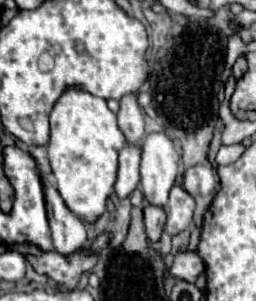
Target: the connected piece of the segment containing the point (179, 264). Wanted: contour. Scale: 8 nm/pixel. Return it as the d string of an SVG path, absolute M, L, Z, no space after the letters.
M181 250L175 256L173 266L167 270L167 276L195 284L203 270L205 270L205 264L203 264L203 260L199 258L197 252L185 252L185 250Z

